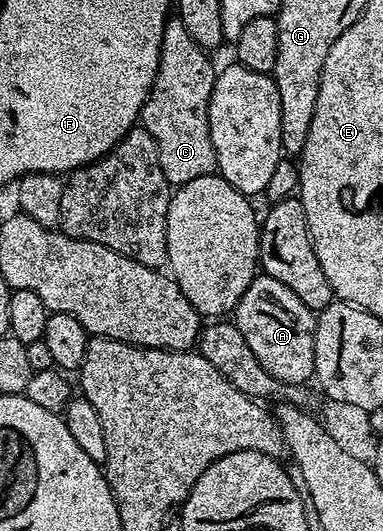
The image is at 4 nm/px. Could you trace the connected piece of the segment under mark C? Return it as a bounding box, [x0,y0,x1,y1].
[141,17,216,185]

